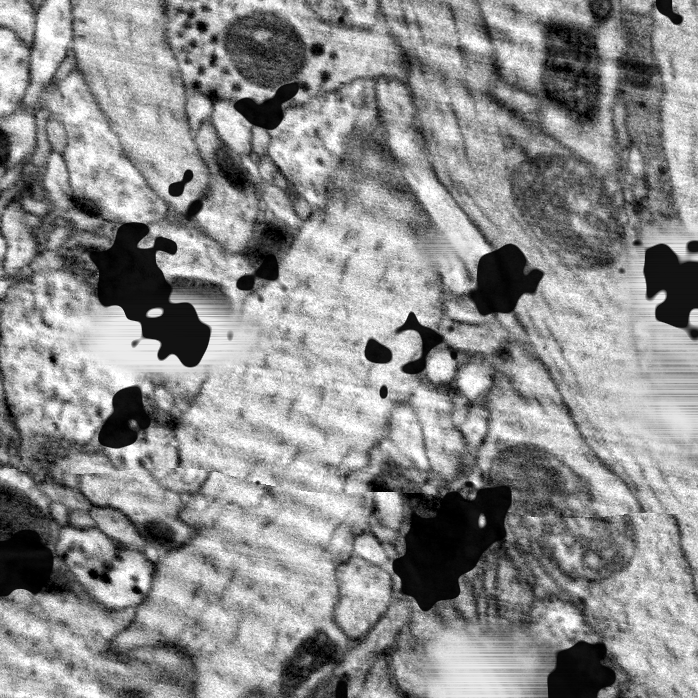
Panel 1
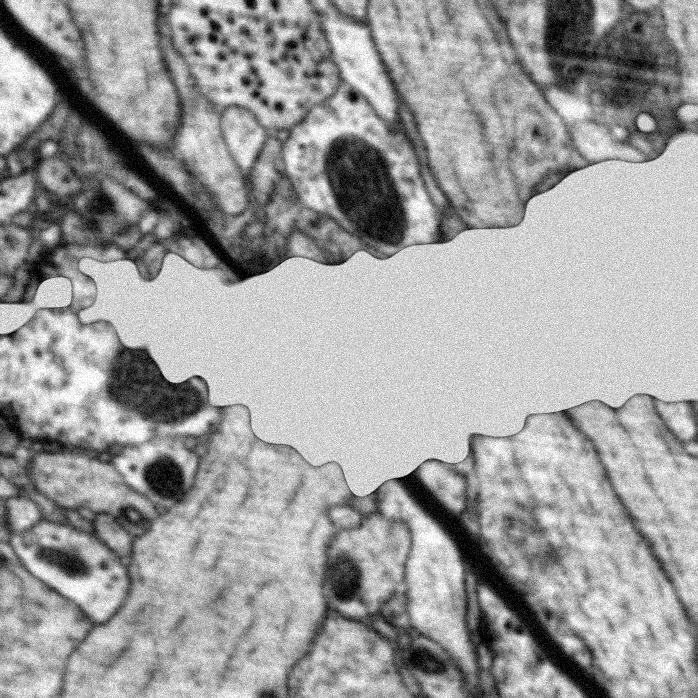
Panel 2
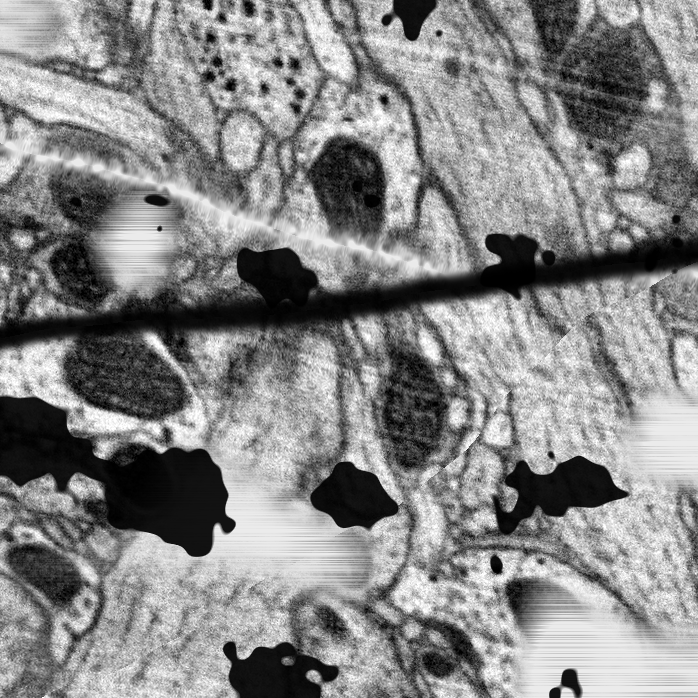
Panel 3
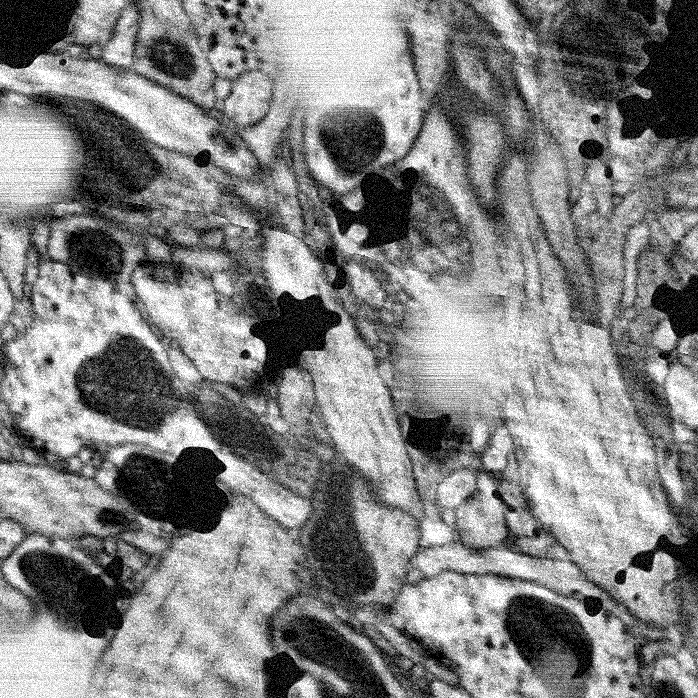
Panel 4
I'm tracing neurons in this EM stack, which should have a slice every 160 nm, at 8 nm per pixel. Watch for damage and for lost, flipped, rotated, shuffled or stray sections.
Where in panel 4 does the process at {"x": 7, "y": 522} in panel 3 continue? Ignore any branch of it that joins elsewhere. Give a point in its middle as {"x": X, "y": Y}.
{"x": 7, "y": 535}

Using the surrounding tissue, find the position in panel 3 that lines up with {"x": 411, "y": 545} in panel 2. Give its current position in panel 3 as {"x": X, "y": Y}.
{"x": 410, "y": 546}

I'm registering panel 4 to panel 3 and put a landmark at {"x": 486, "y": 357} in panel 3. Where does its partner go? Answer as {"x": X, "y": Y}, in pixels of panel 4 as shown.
{"x": 511, "y": 372}

